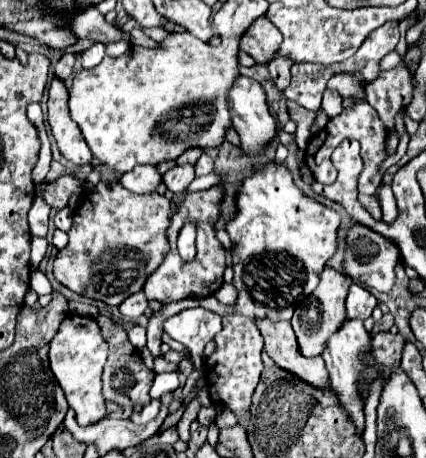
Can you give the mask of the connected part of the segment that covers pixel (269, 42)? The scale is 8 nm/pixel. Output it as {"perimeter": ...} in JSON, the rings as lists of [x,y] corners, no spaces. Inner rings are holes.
{"perimeter":[[[260,16],[250,24],[246,34],[242,36],[240,48],[248,52],[258,64],[268,64],[276,56],[280,42],[282,42],[280,30],[266,16]]]}

